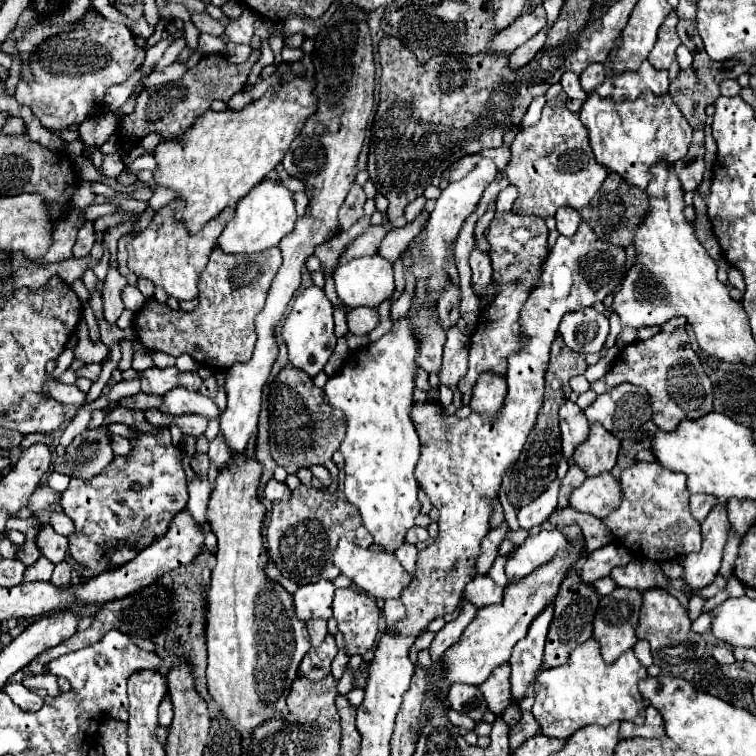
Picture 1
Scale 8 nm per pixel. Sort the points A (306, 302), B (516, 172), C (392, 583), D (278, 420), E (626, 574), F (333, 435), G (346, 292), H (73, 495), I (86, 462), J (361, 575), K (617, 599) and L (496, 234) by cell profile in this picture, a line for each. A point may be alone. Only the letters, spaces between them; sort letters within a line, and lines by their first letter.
A
B
C J
D F
E
G
H
I
K
L

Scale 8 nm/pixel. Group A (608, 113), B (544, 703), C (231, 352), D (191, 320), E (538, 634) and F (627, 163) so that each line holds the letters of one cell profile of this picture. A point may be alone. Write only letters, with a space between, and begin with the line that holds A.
A F
B
C D
E

